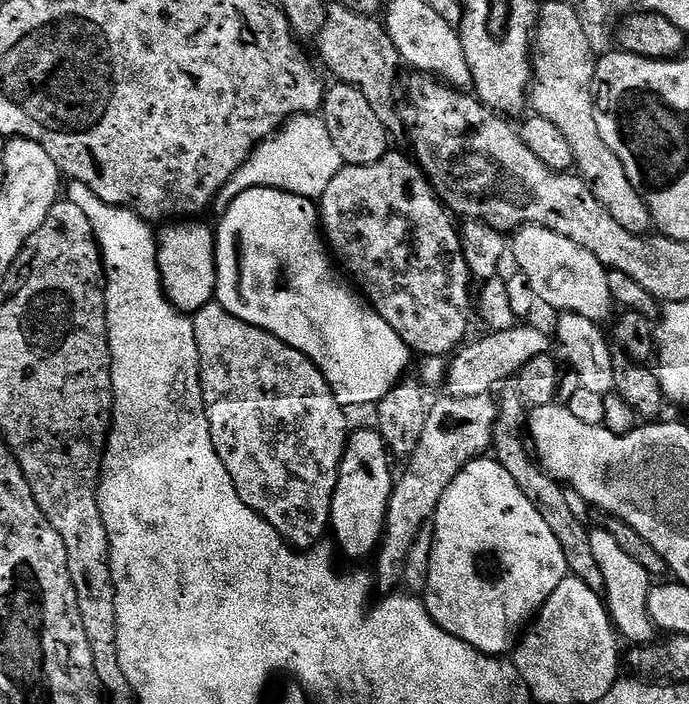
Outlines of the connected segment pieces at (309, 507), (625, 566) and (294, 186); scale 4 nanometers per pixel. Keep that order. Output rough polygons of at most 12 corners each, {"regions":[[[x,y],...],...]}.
{"regions":[[[215,298],[200,406],[242,502],[297,554],[324,532],[345,405]],[[587,525],[617,633],[649,641],[652,577],[605,525]],[[293,116],[244,155],[226,188],[312,198],[333,163],[319,119]]]}

